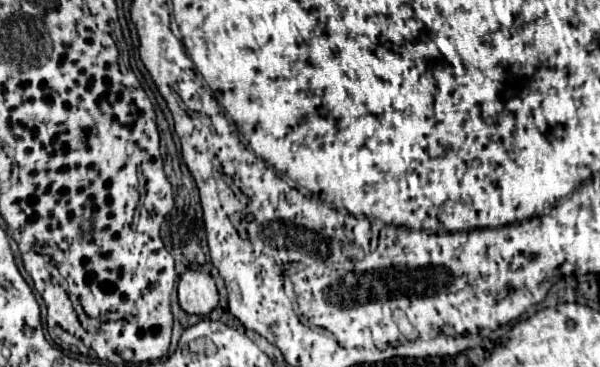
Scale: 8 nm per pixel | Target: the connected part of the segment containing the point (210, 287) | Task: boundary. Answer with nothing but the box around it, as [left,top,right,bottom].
[178,269,218,315]

